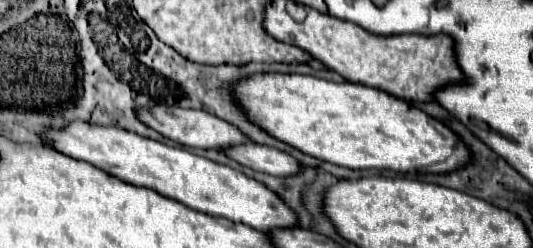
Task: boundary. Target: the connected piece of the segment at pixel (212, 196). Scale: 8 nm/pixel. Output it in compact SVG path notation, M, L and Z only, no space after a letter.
M80 120L72 122L72 126L66 126L64 130L46 132L44 140L70 158L86 160L128 184L152 188L158 194L178 200L198 212L242 222L260 232L296 226L296 212L266 184L230 166L196 156L184 148L174 148L150 138L142 138L122 128L92 126Z

